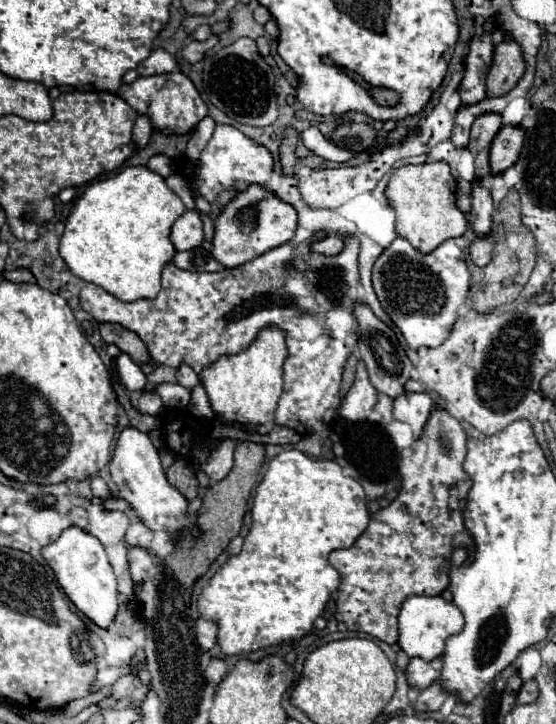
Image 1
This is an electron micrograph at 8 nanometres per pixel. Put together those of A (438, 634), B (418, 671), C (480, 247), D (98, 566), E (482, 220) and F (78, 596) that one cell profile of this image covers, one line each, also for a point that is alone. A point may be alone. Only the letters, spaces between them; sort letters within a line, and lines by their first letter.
A
B
C
D F
E

